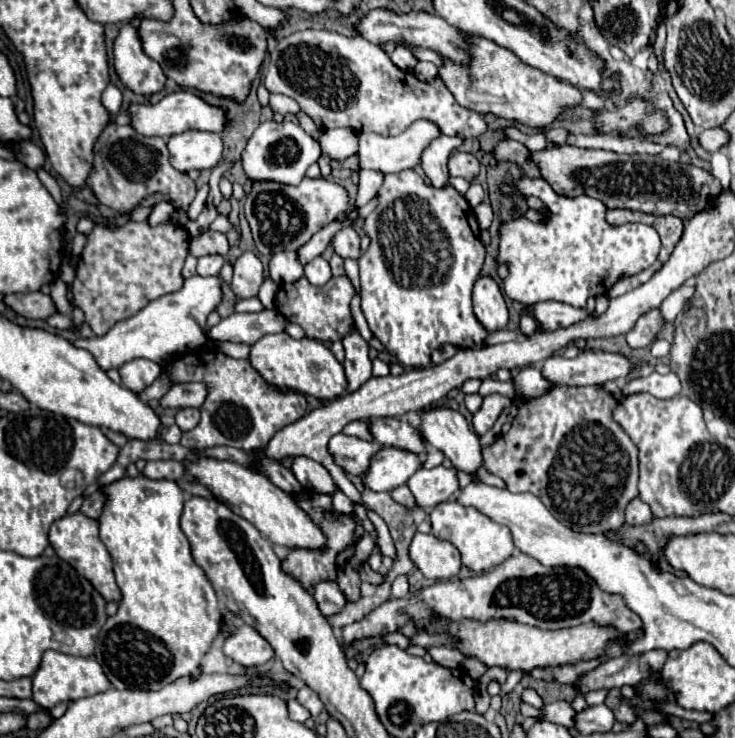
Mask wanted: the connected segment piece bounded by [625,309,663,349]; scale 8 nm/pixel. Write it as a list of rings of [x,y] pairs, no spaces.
[[[653,309],[653,311],[649,311],[647,315],[643,315],[643,317],[637,321],[637,325],[625,335],[625,339],[627,339],[627,343],[629,343],[631,347],[635,347],[635,349],[647,347],[647,345],[653,343],[653,339],[655,339],[655,335],[659,333],[661,325],[663,325],[661,315],[659,315],[657,309]]]

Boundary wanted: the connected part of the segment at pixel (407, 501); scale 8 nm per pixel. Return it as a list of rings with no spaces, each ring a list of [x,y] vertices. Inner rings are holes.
[[[407,485],[395,487],[395,489],[391,491],[391,497],[393,497],[397,503],[401,503],[401,505],[405,505],[405,507],[409,507],[409,509],[413,509],[413,507],[415,507],[413,495],[411,495],[411,491],[409,491],[409,487],[407,487]]]

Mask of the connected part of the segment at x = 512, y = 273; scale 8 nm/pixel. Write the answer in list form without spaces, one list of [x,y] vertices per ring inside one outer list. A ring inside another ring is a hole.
[[[521,175],[513,181],[515,187],[523,195],[535,195],[545,197],[545,205],[551,211],[551,219],[547,225],[531,223],[525,217],[517,217],[511,221],[503,221],[499,227],[499,253],[497,253],[497,265],[507,265],[509,275],[503,281],[505,293],[509,299],[519,303],[537,303],[537,301],[561,301],[569,303],[577,309],[585,309],[585,303],[589,297],[601,297],[605,295],[621,277],[633,277],[655,263],[661,239],[657,237],[657,231],[643,223],[625,223],[619,227],[613,227],[605,221],[605,205],[593,197],[561,197],[557,195],[543,179],[531,179]]]

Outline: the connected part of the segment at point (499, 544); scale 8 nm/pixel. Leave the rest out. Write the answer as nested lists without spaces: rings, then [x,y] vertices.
[[[443,501],[443,503],[435,505],[429,513],[429,519],[431,519],[433,535],[437,539],[453,543],[461,553],[463,565],[473,571],[487,571],[487,569],[503,563],[507,557],[511,557],[511,553],[515,549],[511,531],[505,525],[499,525],[499,523],[491,521],[489,517],[485,517],[481,511],[477,511],[473,507],[465,507],[457,501]]]

